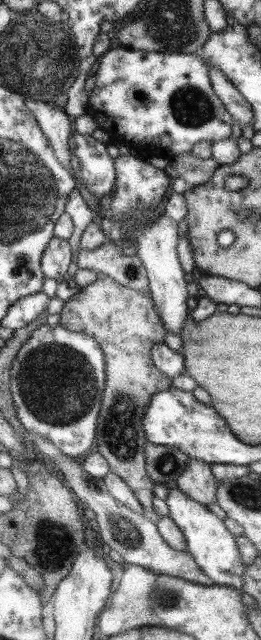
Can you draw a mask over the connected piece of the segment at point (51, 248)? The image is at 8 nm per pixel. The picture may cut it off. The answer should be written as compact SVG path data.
M54 236L41 258L41 268L44 270L46 278L54 278L58 282L64 280L62 276L66 274L68 266L72 264L72 251L73 246L70 245L68 239Z

